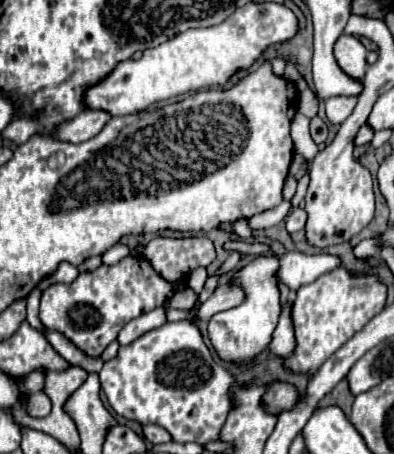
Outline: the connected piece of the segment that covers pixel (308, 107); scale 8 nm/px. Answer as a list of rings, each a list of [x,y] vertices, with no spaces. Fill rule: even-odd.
[[[308,86],[299,95],[298,111],[311,119],[317,115],[318,107],[318,100],[315,98],[313,90]]]

